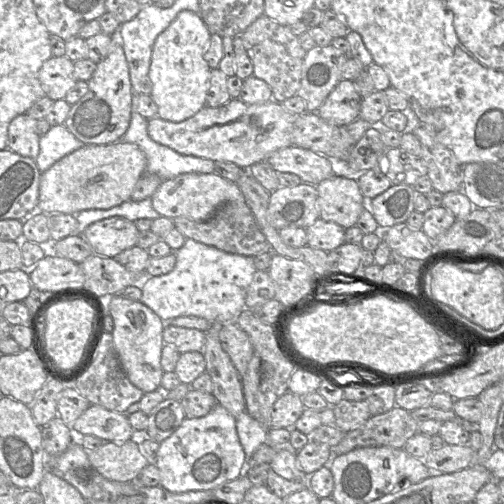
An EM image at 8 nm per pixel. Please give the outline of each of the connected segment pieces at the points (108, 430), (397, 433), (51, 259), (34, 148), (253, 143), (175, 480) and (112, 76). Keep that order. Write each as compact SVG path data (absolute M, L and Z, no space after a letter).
M139 402L133 403L124 413L91 405L73 424L68 425L74 432L74 441L75 435L93 435L105 441L127 442L137 438L128 416L139 410Z
M395 406L388 412L371 416L364 424L348 432L338 445L331 447L331 460L363 447L402 449L407 440L418 433L418 427L409 411Z
M47 253L29 269L29 277L33 288L50 294L73 290L85 283L78 263L53 253Z
M25 113L16 116L8 126L7 148L21 156L36 159L40 149L37 121Z
M236 98L217 108L205 106L182 122L170 122L155 116L148 120L147 132L153 141L180 154L231 162L248 169L275 151L292 146L291 132L297 116L274 100L248 105Z
M219 404L205 416L186 417L178 429L160 443L156 465L161 473L160 486L175 493L213 490L239 478L246 468L246 455L238 437L236 418Z
M117 34L111 36L113 36L111 51L97 64L92 77L87 81L87 93L71 105L63 123L79 141L86 145L116 143L126 133L130 124L133 88L128 63Z

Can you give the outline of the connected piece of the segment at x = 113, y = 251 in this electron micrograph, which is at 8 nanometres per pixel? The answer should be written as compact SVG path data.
M113 216L92 223L80 235L90 244L94 254L114 258L126 249L135 246L140 232L134 222L121 216Z

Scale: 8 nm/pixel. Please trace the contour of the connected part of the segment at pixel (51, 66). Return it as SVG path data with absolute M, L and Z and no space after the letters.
M65 55L46 60L39 70L38 78L45 96L53 101L64 99L78 81L74 74L74 62Z

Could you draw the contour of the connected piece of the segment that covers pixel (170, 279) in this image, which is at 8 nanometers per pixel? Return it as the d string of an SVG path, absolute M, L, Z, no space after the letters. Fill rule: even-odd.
M186 239L181 248L172 252L176 255L176 265L171 272L142 280L141 302L165 323L185 316L233 322L245 308L247 289L257 271L253 257L224 252L193 239Z

